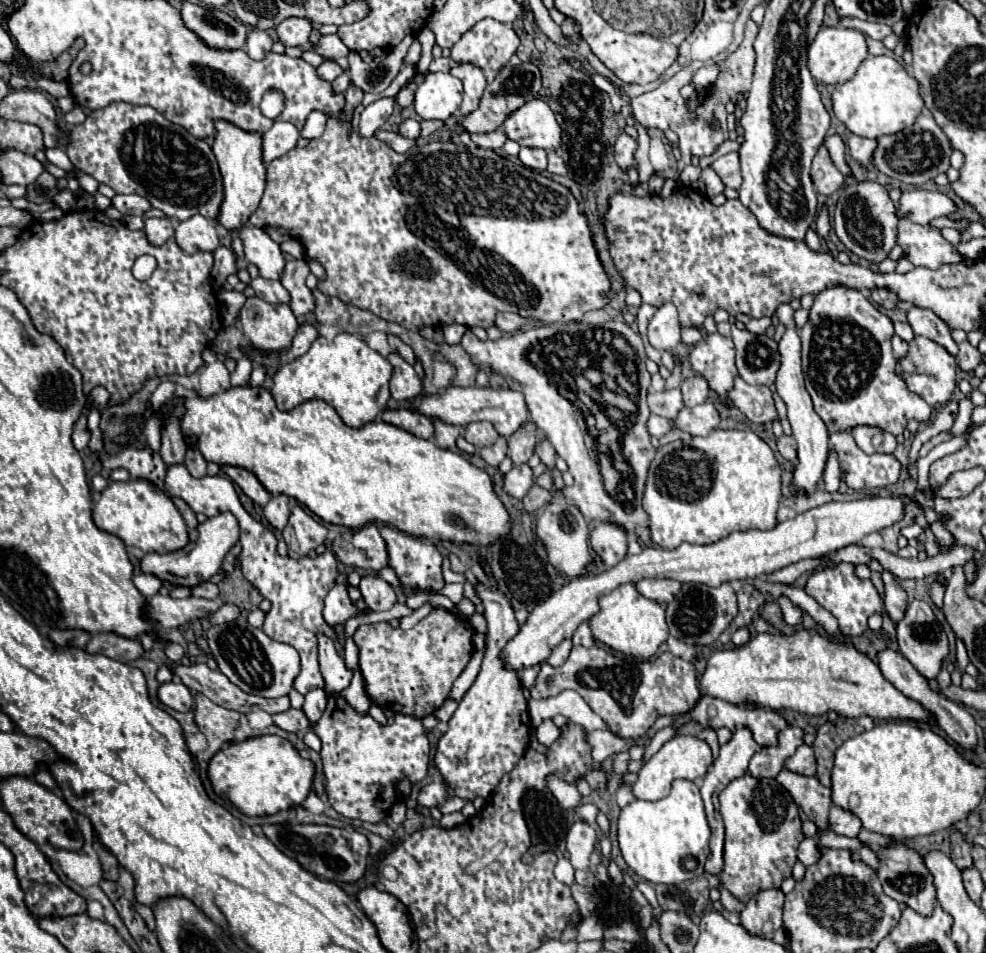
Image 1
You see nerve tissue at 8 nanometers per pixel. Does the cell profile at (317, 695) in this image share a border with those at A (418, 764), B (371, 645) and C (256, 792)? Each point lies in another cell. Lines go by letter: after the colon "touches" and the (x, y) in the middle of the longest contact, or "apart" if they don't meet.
A: touches (325, 708)
B: apart
C: apart

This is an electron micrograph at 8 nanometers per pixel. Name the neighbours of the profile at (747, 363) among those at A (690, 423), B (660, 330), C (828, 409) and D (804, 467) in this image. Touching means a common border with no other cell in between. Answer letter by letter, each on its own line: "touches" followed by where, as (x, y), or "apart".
A: apart
B: apart
C: apart
D: touches (780, 362)

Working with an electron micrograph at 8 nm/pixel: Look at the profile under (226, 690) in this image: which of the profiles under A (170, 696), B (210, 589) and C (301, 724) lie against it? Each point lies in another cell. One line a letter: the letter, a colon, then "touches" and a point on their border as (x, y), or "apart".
A: touches (185, 685)
B: apart
C: touches (281, 712)

